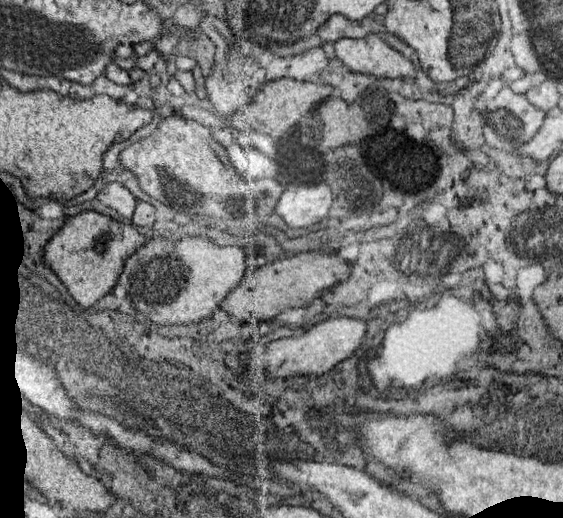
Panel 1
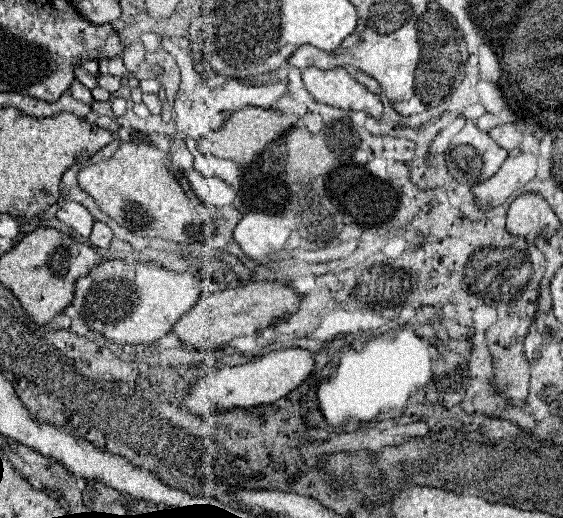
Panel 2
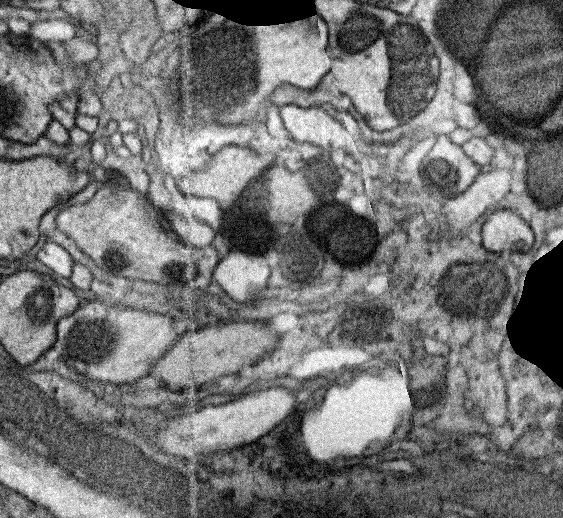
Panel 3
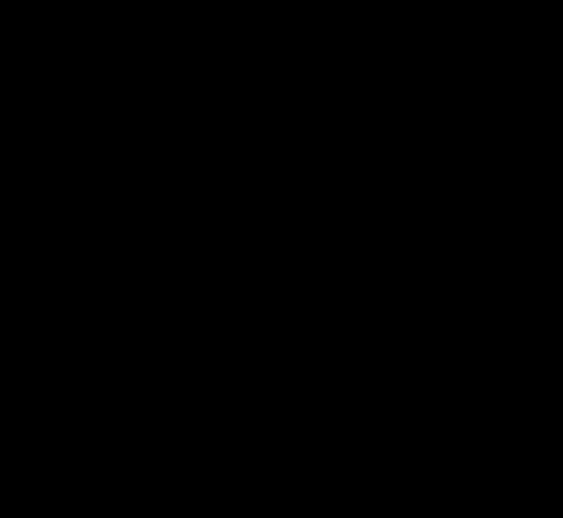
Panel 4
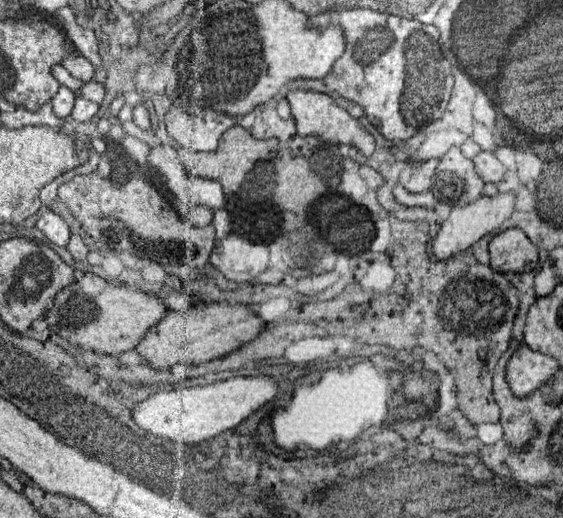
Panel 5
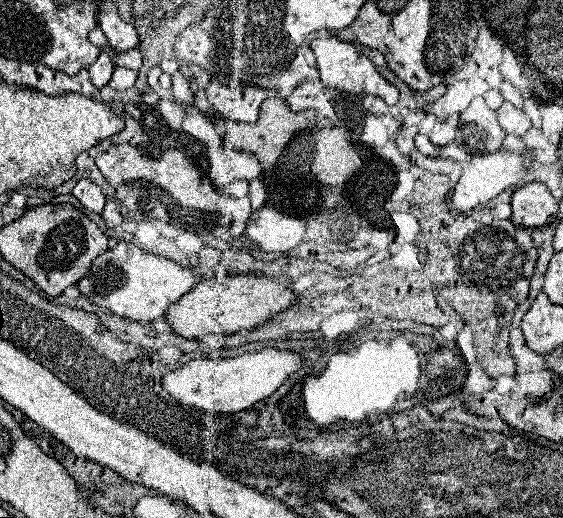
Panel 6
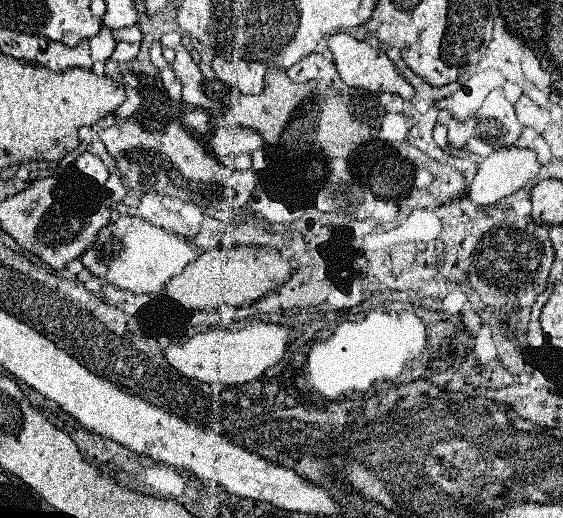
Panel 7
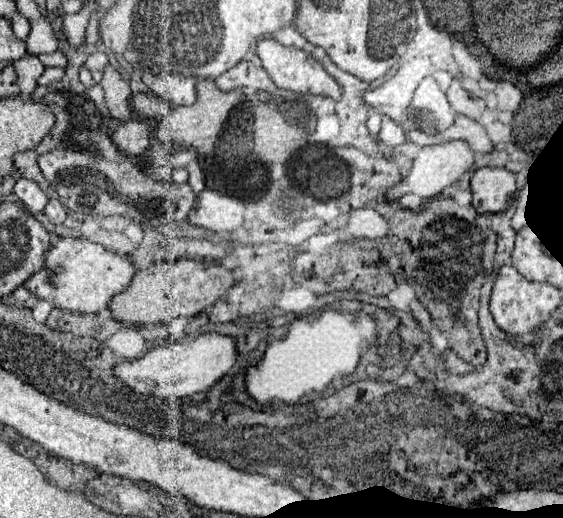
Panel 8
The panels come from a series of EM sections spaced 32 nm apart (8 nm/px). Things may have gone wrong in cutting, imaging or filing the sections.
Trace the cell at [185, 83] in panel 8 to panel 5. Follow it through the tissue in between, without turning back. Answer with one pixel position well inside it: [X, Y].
[203, 133]

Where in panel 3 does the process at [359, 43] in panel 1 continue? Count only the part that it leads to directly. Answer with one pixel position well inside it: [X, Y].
[314, 125]

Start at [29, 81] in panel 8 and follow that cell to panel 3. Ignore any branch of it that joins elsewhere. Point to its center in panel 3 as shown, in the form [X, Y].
[56, 133]

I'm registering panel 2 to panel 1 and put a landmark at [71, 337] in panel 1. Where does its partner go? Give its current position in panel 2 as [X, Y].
[24, 353]

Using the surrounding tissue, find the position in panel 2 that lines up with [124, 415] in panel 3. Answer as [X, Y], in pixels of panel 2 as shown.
[140, 375]

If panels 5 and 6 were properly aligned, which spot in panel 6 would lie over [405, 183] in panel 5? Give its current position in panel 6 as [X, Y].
[427, 132]

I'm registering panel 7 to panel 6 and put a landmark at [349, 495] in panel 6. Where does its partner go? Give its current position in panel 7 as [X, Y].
[356, 465]

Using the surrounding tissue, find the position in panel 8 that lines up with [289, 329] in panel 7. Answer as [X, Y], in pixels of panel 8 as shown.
[241, 337]

